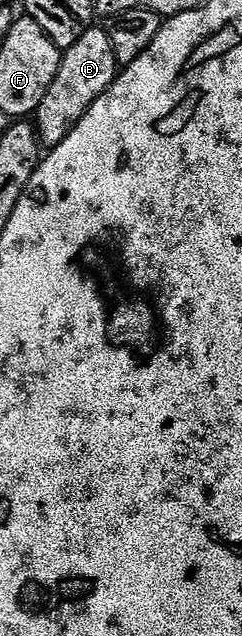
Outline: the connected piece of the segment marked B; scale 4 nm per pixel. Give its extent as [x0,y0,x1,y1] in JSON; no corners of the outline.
[37,24,121,148]

